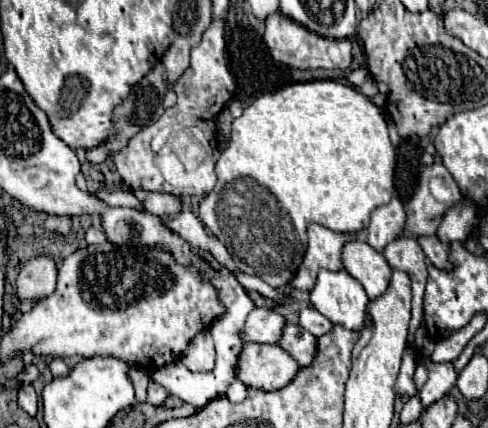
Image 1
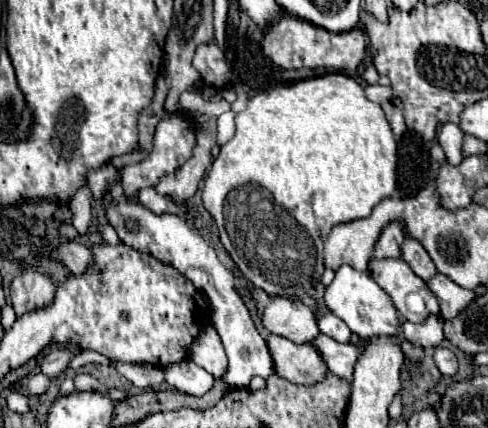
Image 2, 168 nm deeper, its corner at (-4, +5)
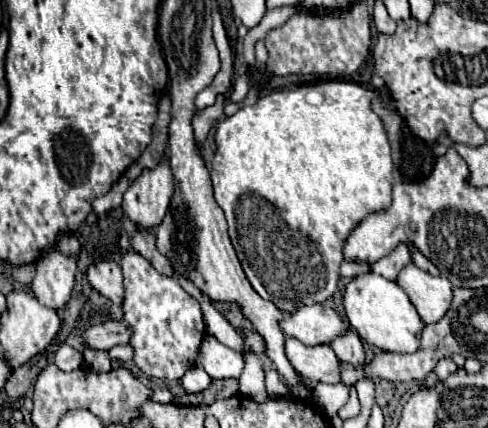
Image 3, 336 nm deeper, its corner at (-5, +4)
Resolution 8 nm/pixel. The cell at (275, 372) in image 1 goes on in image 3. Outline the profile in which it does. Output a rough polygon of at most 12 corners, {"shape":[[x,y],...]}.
{"shape":[[285,341],[285,355],[305,381],[339,383],[329,345]]}

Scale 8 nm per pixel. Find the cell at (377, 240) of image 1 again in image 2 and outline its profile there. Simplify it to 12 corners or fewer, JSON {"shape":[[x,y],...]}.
{"shape":[[398,222],[384,228],[374,258],[398,258],[404,232]]}

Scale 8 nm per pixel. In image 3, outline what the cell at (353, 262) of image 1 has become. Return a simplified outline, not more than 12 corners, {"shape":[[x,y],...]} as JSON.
{"shape":[[409,263],[395,283],[423,323],[437,323],[453,285]]}

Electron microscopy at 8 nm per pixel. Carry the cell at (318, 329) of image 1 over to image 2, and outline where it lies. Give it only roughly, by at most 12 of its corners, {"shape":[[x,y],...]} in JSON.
{"shape":[[320,316],[318,328],[336,342],[348,344],[352,336],[344,320]]}

